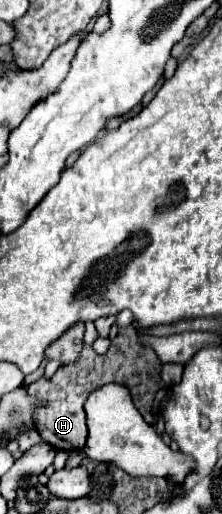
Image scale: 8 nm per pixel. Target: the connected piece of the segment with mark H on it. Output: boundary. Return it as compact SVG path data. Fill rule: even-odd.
M122 328L118 336L112 340L106 354L96 354L92 346L84 344L78 360L74 364L62 364L52 378L41 377L27 386L28 394L42 396L50 400L50 406L40 406L35 413L35 426L40 436L52 444L56 450L80 450L86 444L86 414L84 402L86 398L102 388L104 384L116 382L130 390L132 402L142 412L144 420L154 426L160 414L160 402L166 394L166 388L158 376L160 360L150 346L138 342L138 334L134 328Z

